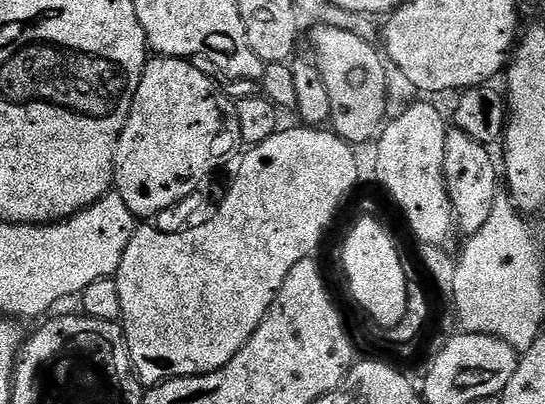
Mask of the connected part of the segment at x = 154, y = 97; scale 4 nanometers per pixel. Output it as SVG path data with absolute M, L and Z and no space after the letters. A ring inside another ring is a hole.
M159 56L147 61L143 81L137 86L115 155L113 188L136 218L155 218L151 216L159 216L174 204L181 203L186 196L193 195L202 186L203 179L213 175L222 166L223 160L234 154L235 147L240 147L235 105L207 74L187 58Z

